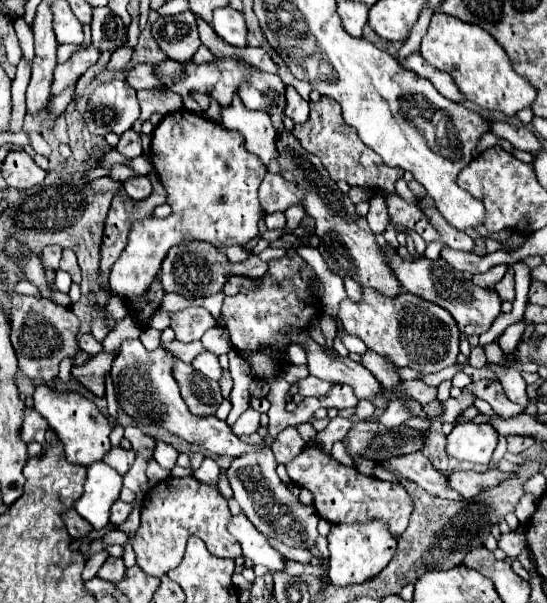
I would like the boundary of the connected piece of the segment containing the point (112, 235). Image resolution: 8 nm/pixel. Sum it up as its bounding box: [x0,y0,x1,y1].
[100,170,167,288]

